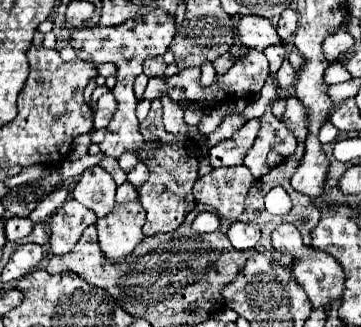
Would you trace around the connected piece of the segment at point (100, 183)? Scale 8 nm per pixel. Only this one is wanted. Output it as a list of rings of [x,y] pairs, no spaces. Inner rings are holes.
[[[100,166],[84,170],[84,174],[80,176],[78,184],[72,190],[72,198],[84,204],[86,208],[94,210],[98,218],[112,212],[112,208],[116,206],[114,194],[116,194],[116,184],[112,176]]]

